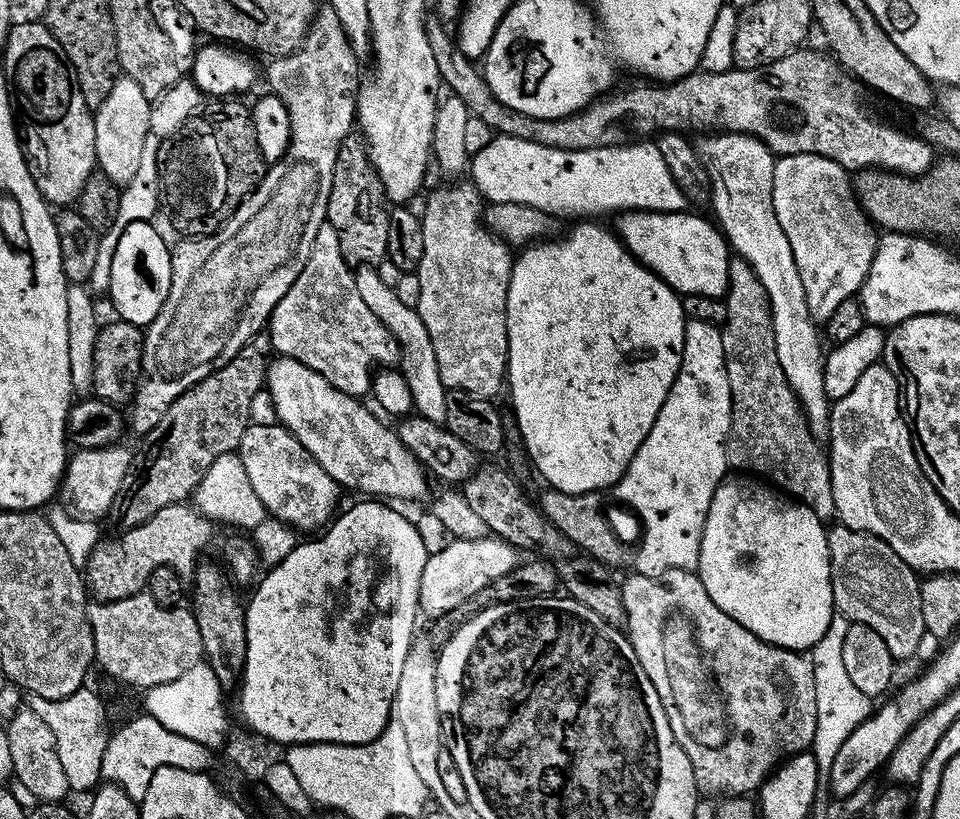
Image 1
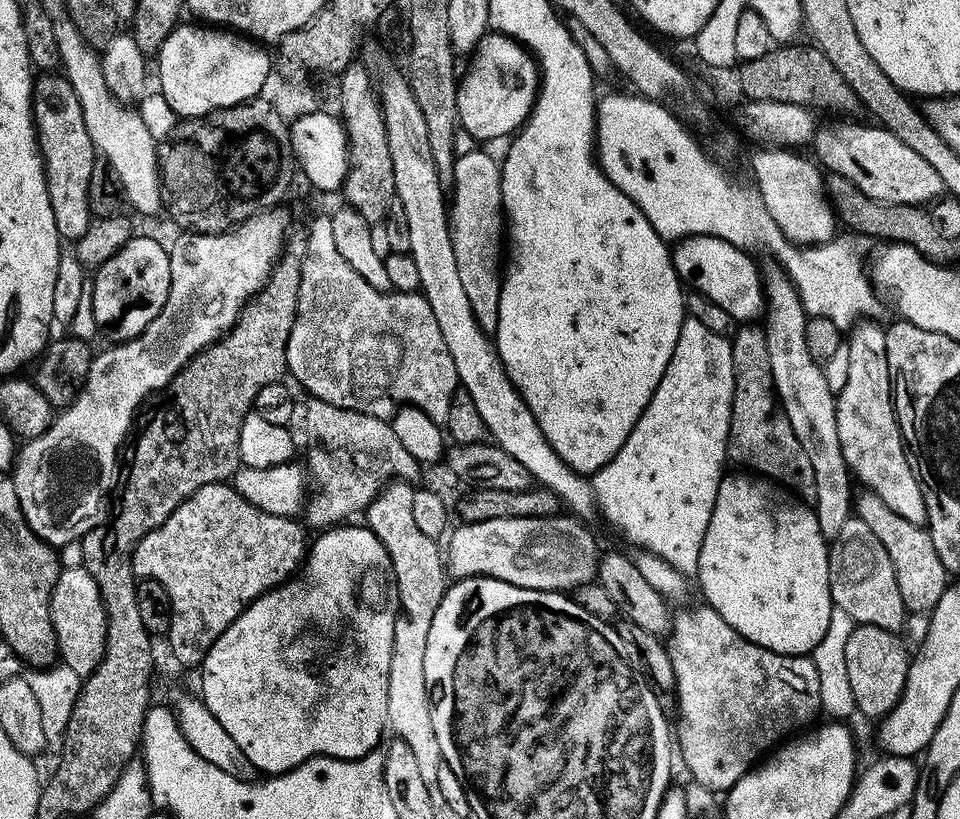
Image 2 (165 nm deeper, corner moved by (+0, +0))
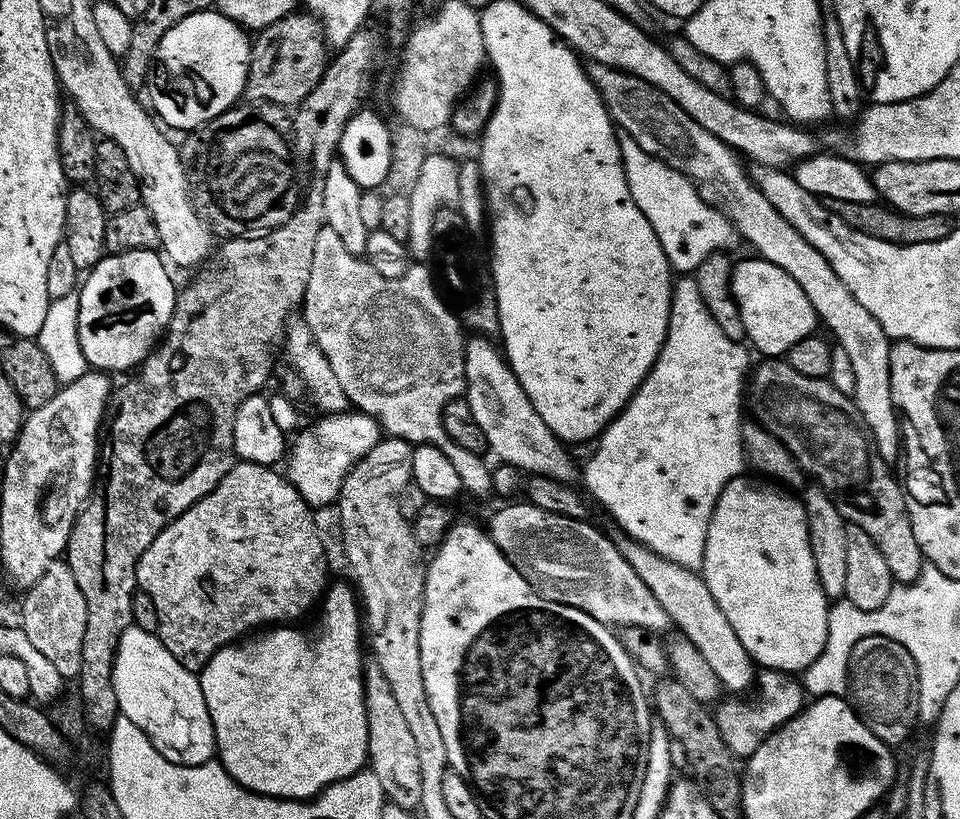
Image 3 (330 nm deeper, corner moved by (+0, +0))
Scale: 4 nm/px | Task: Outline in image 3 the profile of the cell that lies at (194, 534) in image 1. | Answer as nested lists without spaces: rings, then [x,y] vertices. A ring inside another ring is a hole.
[[[240,460],[233,464],[232,469],[194,506],[190,506],[178,518],[174,518],[160,533],[146,546],[146,550],[140,556],[136,567],[136,586],[139,591],[150,594],[154,607],[158,610],[158,633],[162,643],[168,645],[170,654],[180,660],[182,666],[190,672],[196,672],[203,668],[204,663],[217,652],[219,648],[225,648],[227,644],[239,641],[245,634],[253,630],[263,629],[265,626],[275,625],[277,622],[296,622],[303,612],[308,612],[317,607],[318,601],[326,591],[328,580],[328,564],[324,561],[324,540],[320,537],[320,528],[312,517],[313,509],[298,494],[298,490],[287,475],[276,473],[275,467],[267,464],[255,464],[249,460]]]

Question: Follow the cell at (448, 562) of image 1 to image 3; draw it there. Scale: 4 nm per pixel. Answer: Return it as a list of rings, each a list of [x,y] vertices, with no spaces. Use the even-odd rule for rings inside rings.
[[[529,502],[523,504],[508,504],[500,508],[492,516],[492,521],[486,524],[486,531],[492,541],[502,550],[502,554],[526,578],[526,582],[534,591],[545,596],[547,600],[553,600],[566,606],[574,606],[586,614],[590,614],[598,622],[609,626],[629,628],[638,626],[657,634],[663,633],[664,627],[669,627],[670,621],[666,610],[658,604],[658,598],[646,590],[646,582],[634,574],[634,566],[622,558],[622,554],[616,549],[615,543],[607,540],[594,525],[585,520],[571,520],[562,514],[548,513]]]

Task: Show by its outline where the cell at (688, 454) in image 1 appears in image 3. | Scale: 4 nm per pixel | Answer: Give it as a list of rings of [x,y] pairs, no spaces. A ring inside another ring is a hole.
[[[684,274],[673,283],[672,286],[672,309],[670,310],[670,322],[668,333],[664,339],[662,350],[656,359],[656,365],[648,371],[648,376],[638,386],[638,390],[630,398],[630,402],[604,427],[598,439],[595,441],[596,449],[592,457],[582,464],[582,480],[588,487],[587,495],[596,499],[610,515],[616,519],[616,524],[623,535],[632,537],[647,546],[654,554],[674,562],[683,568],[693,570],[703,569],[704,551],[706,550],[706,530],[710,526],[710,518],[722,490],[735,476],[741,475],[746,468],[744,455],[744,443],[742,442],[742,419],[740,420],[740,403],[746,400],[746,373],[749,371],[749,349],[739,340],[726,338],[722,329],[714,318],[710,318],[710,310],[706,310],[706,302],[702,302],[702,294],[698,294],[698,282],[695,275]]]

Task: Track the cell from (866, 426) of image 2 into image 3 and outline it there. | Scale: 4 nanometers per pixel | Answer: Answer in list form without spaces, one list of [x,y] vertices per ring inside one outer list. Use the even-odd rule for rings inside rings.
[[[589,63],[586,71],[604,99],[612,123],[621,133],[634,138],[646,154],[657,156],[664,164],[687,176],[709,201],[728,204],[726,215],[732,227],[742,240],[744,236],[746,243],[756,247],[755,255],[774,262],[774,266],[786,270],[786,274],[802,286],[802,291],[814,306],[819,323],[832,331],[831,339],[844,351],[846,358],[850,358],[850,366],[854,370],[851,397],[874,438],[880,457],[889,462],[895,461],[895,456],[897,459],[902,452],[902,425],[890,394],[892,344],[874,314],[870,314],[870,310],[866,310],[866,306],[862,306],[862,302],[846,290],[846,282],[834,274],[830,262],[826,262],[826,258],[822,258],[822,254],[818,254],[818,250],[814,250],[814,246],[810,246],[810,242],[806,242],[806,238],[802,238],[802,234],[798,234],[798,230],[794,230],[794,226],[790,226],[790,222],[786,222],[774,206],[770,206],[770,198],[758,190],[749,169],[740,165],[741,157],[731,146],[710,134],[710,130],[702,130],[702,126],[694,122],[694,118],[690,118],[690,114],[686,114],[674,98],[650,86],[650,82],[605,64]]]

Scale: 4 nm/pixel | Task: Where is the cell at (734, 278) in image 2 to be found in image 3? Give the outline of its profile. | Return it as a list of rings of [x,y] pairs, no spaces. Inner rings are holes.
[[[751,258],[735,265],[732,270],[732,293],[742,314],[742,326],[747,343],[757,348],[764,358],[780,358],[802,338],[813,335],[818,328],[818,317],[810,298],[786,270],[774,262]]]

